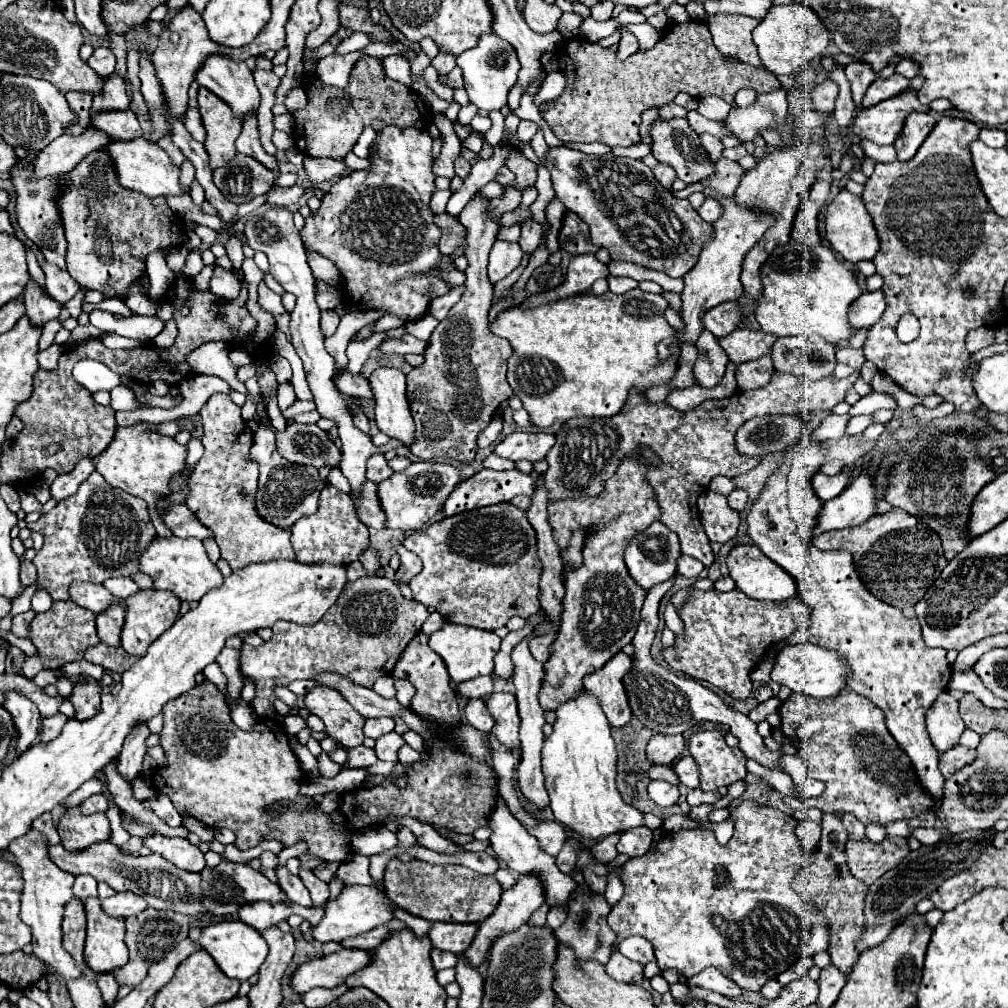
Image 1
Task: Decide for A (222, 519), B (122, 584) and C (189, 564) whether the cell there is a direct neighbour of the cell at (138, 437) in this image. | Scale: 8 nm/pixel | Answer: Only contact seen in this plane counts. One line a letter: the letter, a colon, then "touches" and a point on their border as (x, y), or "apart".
A: touches (171, 476)
B: apart
C: touches (164, 537)

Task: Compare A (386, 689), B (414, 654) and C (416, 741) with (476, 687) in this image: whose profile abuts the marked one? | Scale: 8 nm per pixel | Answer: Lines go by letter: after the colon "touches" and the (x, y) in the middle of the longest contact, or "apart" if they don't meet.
A: apart
B: touches (455, 690)
C: apart

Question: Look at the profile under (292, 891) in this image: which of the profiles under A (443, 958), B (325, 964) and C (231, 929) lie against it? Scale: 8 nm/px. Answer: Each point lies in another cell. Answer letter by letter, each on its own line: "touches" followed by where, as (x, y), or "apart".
A: apart
B: apart
C: apart

